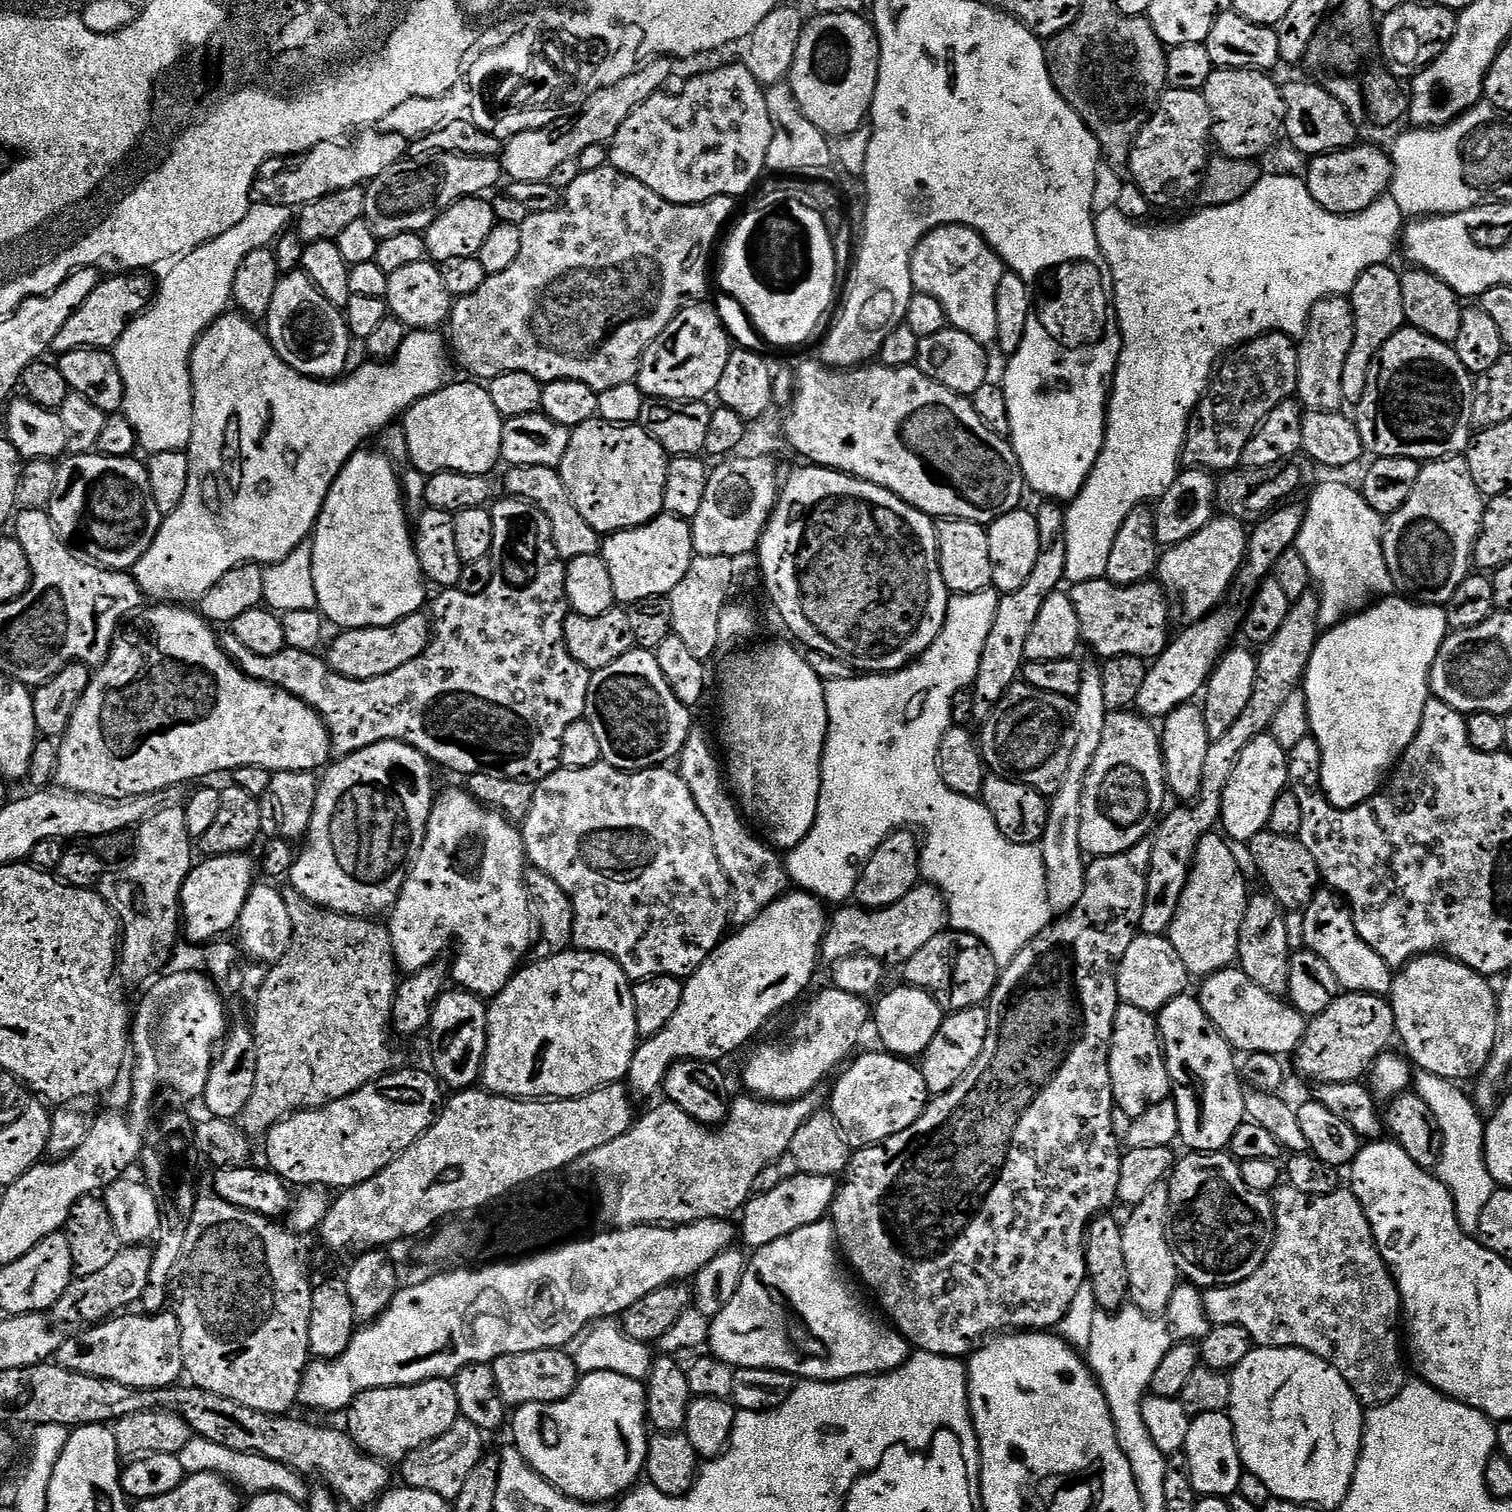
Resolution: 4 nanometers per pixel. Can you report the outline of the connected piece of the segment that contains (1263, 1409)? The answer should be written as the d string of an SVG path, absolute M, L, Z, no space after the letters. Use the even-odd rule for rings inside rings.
M1253 1347L1252 1352L1246 1354L1246 1358L1242 1358L1242 1362L1230 1373L1230 1379L1232 1393L1227 1413L1232 1418L1240 1460L1245 1469L1253 1472L1258 1478L1262 1478L1262 1482L1266 1482L1266 1490L1270 1490L1277 1500L1289 1500L1295 1504L1310 1504L1316 1510L1320 1510L1320 1508L1339 1509L1340 1503L1343 1502L1350 1490L1356 1467L1360 1461L1360 1447L1364 1441L1364 1417L1366 1415L1364 1405L1354 1394L1354 1390L1350 1390L1346 1378L1342 1378L1342 1374L1338 1374L1338 1370L1334 1370L1334 1366L1330 1366L1330 1362L1326 1362L1301 1348Z

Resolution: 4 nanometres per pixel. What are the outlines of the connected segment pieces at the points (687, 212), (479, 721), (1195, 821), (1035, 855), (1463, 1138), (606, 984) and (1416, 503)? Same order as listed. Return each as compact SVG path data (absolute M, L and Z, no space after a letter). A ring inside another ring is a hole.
M619 167L612 168L592 168L581 171L578 178L574 178L574 182L570 182L568 188L563 189L560 205L550 213L534 213L528 215L524 224L519 226L522 234L522 250L518 250L518 258L514 258L511 266L506 266L506 270L502 270L498 274L489 276L487 280L482 282L482 286L478 286L478 290L474 290L474 294L469 296L461 296L453 303L452 315L450 317L450 329L452 328L452 340L450 336L450 344L454 349L454 356L460 359L460 364L469 372L469 377L475 378L480 382L487 382L498 378L498 374L506 374L507 372L521 372L522 374L530 374L534 378L538 378L542 382L551 382L553 380L577 380L586 386L590 386L596 393L602 393L610 390L610 386L622 386L623 384L631 384L635 381L636 375L640 373L640 359L644 357L645 350L654 342L654 338L658 338L658 334L662 334L662 330L666 330L666 326L670 326L670 322L683 308L688 307L693 302L700 302L705 299L704 296L708 292L708 259L712 256L712 247L716 244L716 239L720 236L720 231L724 228L724 223L728 219L733 219L732 211L736 208L737 201L731 196L715 196L710 198L704 204L675 204L666 198L662 198L658 194L654 194L654 190L650 190L650 186L642 186L642 182L638 182L634 178L630 178L626 174L620 172Z
M497 499L490 508L494 530L496 531L494 552L495 555L500 555L500 560L495 561L496 573L490 582L490 586L486 586L486 590L477 596L471 596L459 590L441 591L440 597L432 604L432 612L430 611L432 643L428 645L427 650L421 656L414 658L414 662L406 662L406 666L398 666L398 670L373 680L351 680L342 674L333 672L327 659L320 657L319 660L319 655L316 652L303 652L286 646L278 654L254 654L254 650L246 650L246 646L242 646L242 642L238 642L238 638L234 638L231 630L225 631L224 636L219 637L220 645L223 646L229 658L240 665L240 669L250 678L271 684L273 688L280 688L291 696L297 696L302 702L309 704L324 719L324 724L332 735L333 753L337 757L349 756L366 746L374 746L378 742L401 740L403 744L417 748L423 756L428 757L433 765L439 766L441 764L442 767L449 768L452 772L461 772L461 777L464 778L474 775L475 772L495 770L499 776L505 776L511 780L527 780L529 782L545 780L547 776L554 774L556 769L561 767L562 734L566 734L566 729L574 722L582 719L586 713L592 672L569 654L564 641L564 619L570 615L568 599L566 598L566 574L564 573L566 562L558 554L558 546L554 546L554 534L550 530L550 518L546 518L546 514L542 514L542 510L538 510L538 506L534 506L529 500L503 499L500 501Z
M1309 592L1293 601L1281 629L1270 642L1259 647L1256 656L1254 693L1250 696L1250 703L1222 738L1209 743L1199 794L1187 806L1176 806L1180 808L1174 809L1172 813L1169 811L1159 821L1151 837L1152 853L1146 882L1146 902L1142 906L1139 927L1143 935L1164 936L1168 927L1174 922L1174 914L1178 910L1182 890L1188 881L1188 871L1192 869L1196 847L1206 833L1213 831L1220 824L1220 807L1224 791L1230 782L1230 774L1234 774L1234 766L1242 750L1246 750L1246 746L1254 738L1265 735L1271 729L1278 710L1301 685L1308 662L1313 656L1313 646L1320 637L1322 620L1320 601L1321 597L1314 592Z
M987 588L974 594L953 595L948 604L948 616L943 617L944 625L934 638L934 642L928 649L907 668L901 668L898 672L887 674L856 674L851 680L829 680L825 683L826 710L828 711L828 737L824 747L824 757L820 767L820 797L818 798L818 814L814 818L814 826L802 842L798 842L796 848L791 849L786 856L786 867L789 881L797 889L816 896L832 906L840 906L853 899L856 890L856 880L860 876L860 870L864 863L882 846L882 842L897 830L921 830L924 828L925 836L922 836L922 844L926 849L920 854L920 874L933 888L938 889L946 901L946 920L957 932L965 932L979 938L981 944L988 949L997 966L1006 966L1024 949L1042 929L1048 927L1052 912L1048 905L1048 891L1046 890L1046 870L1042 862L1042 854L1035 844L1015 844L1007 840L998 830L994 818L989 812L984 811L983 803L977 802L971 796L954 794L942 782L940 768L936 764L938 758L938 746L948 729L953 727L951 718L951 699L954 694L964 689L971 689L976 683L978 666L982 662L982 650L986 646L986 638L990 638L990 626L994 626L994 614L998 603L998 593L995 588Z
M1417 1071L1414 1076L1414 1091L1430 1106L1434 1118L1438 1118L1438 1130L1442 1134L1442 1154L1438 1165L1438 1179L1445 1184L1456 1207L1456 1217L1462 1230L1475 1234L1482 1210L1496 1193L1496 1179L1490 1174L1484 1157L1485 1117L1476 1107L1473 1097L1463 1092L1459 1083L1435 1076L1429 1072Z
M569 950L521 967L488 1004L488 1045L482 1084L494 1096L565 1100L623 1081L638 1047L632 984L609 956Z
M1463 455L1430 460L1421 467L1410 498L1384 525L1384 556L1395 587L1421 604L1446 606L1454 590L1474 568L1476 540L1484 521L1485 497L1480 495Z

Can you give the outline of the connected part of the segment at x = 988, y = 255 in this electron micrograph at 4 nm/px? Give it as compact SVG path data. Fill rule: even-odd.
M943 224L920 239L912 255L910 284L915 291L938 301L951 327L970 334L974 342L992 346L998 334L998 282L1002 282L1005 271L1000 255L975 230L961 224Z

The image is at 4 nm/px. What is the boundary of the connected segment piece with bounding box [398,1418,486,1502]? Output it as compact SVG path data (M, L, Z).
M463 1418L456 1420L454 1426L445 1436L439 1436L432 1444L418 1449L404 1460L399 1461L400 1476L405 1485L418 1490L430 1490L434 1494L442 1494L442 1498L455 1502L458 1494L462 1494L462 1486L470 1472L478 1466L478 1462L486 1454L484 1448L485 1433L480 1431L474 1422Z

